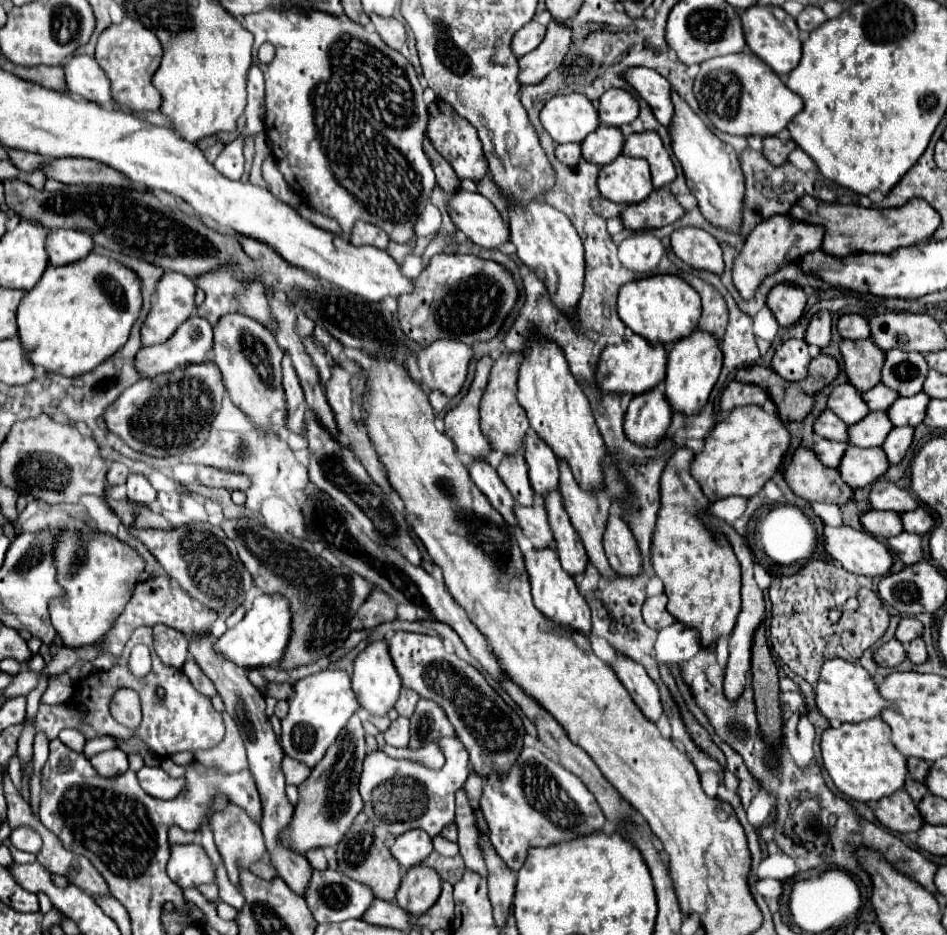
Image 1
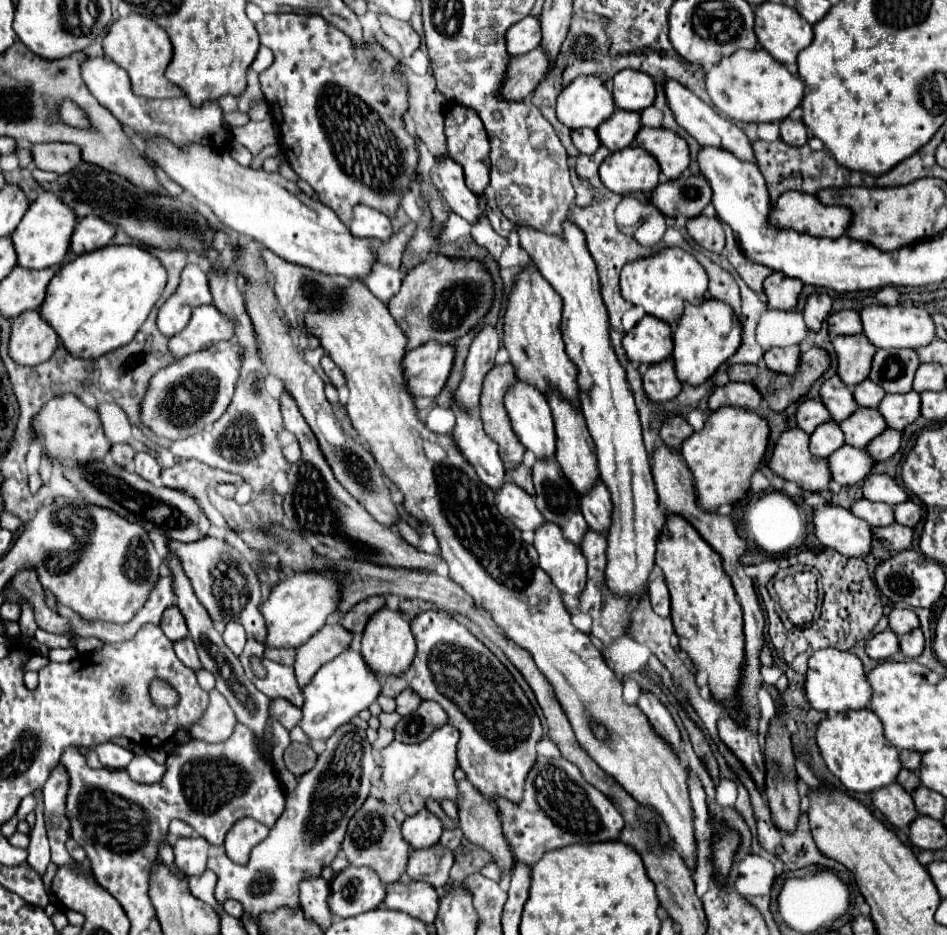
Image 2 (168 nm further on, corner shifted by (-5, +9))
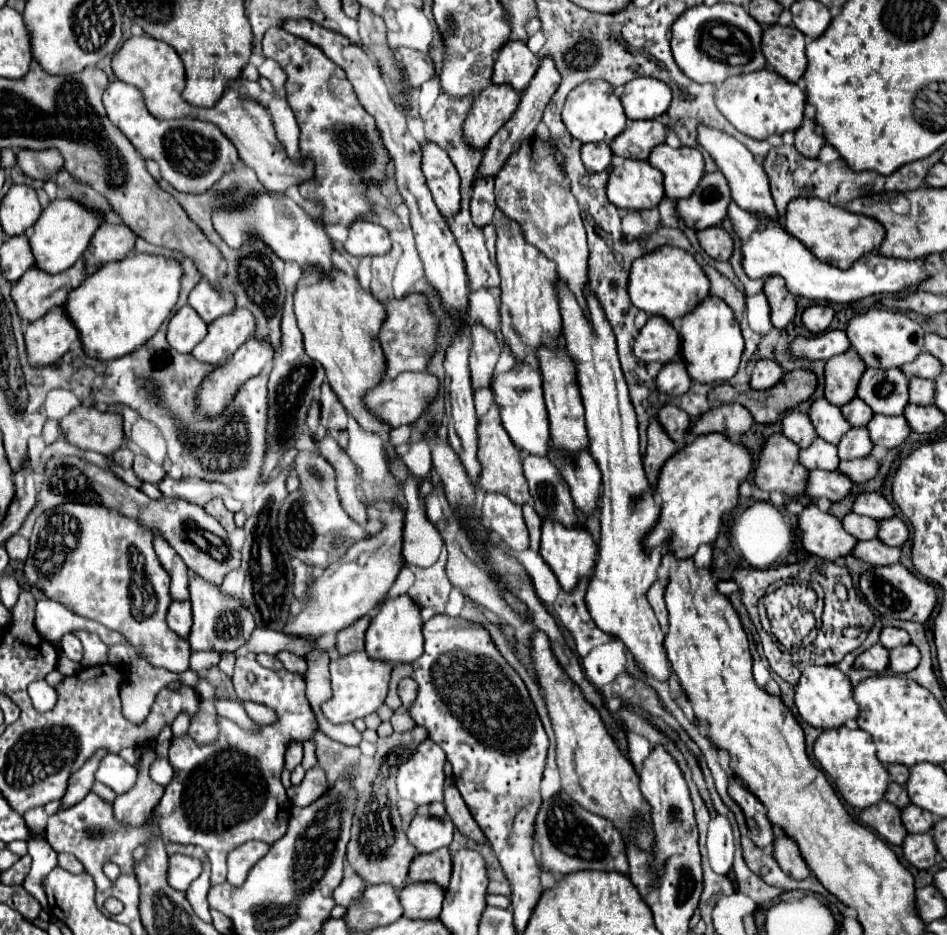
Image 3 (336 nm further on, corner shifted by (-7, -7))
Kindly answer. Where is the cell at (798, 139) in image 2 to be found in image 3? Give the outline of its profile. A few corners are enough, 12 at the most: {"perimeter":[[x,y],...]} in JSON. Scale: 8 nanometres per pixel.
{"perimeter":[[812,118],[796,130],[794,146],[806,158],[818,158],[826,142]]}

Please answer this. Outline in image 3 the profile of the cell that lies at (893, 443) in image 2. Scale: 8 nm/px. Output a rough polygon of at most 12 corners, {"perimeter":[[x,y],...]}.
{"perimeter":[[872,456],[840,462],[838,472],[854,484],[868,482],[878,472]]}

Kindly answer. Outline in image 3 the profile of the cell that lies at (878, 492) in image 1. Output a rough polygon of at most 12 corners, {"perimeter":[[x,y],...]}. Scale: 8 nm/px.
{"perimeter":[[864,492],[856,498],[852,512],[886,520],[894,508],[884,496]]}

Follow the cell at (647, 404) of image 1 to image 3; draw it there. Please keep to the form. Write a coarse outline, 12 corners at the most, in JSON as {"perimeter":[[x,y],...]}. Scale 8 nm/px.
{"perimeter":[[684,360],[664,364],[658,390],[680,396],[692,380]]}

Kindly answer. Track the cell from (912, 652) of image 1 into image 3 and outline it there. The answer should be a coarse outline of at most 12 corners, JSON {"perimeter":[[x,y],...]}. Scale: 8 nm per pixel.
{"perimeter":[[912,644],[892,648],[888,668],[896,674],[912,672],[920,652]]}

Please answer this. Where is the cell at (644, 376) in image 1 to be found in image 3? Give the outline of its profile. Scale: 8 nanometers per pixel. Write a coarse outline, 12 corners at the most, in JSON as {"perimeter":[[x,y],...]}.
{"perimeter":[[650,316],[634,340],[634,356],[674,360],[680,334],[674,324]]}

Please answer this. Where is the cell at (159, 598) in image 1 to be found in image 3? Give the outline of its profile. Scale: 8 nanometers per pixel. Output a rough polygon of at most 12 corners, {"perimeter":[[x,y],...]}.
{"perimeter":[[50,598],[36,604],[38,632],[60,638],[72,630],[96,632],[104,644],[124,644],[118,632],[80,618]]}

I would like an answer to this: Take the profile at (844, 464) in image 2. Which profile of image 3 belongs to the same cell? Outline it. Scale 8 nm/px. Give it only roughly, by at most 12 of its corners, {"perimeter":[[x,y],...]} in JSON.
{"perimeter":[[808,472],[806,494],[838,502],[852,482],[840,472]]}

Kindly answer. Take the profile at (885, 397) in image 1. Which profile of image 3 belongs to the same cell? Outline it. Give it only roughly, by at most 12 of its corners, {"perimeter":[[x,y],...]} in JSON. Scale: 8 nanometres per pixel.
{"perimeter":[[858,398],[840,408],[850,426],[866,426],[872,408]]}

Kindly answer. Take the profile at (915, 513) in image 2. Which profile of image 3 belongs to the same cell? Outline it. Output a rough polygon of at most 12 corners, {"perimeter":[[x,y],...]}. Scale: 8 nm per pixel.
{"perimeter":[[898,516],[878,522],[878,538],[902,546],[908,526]]}

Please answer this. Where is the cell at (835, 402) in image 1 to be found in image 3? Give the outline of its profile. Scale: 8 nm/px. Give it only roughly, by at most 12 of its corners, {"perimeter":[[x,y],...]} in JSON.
{"perimeter":[[814,400],[810,420],[816,434],[838,444],[850,430],[840,408]]}

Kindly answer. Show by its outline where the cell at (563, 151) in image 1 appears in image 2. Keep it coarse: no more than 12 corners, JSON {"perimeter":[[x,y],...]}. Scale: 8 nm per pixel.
{"perimeter":[[572,130],[572,142],[582,154],[600,146],[596,130]]}

